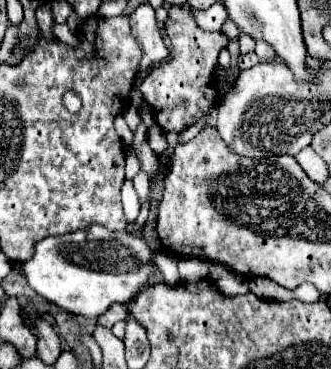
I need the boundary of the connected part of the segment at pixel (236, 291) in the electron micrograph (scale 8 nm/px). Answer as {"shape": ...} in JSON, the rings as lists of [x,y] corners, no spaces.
{"shape":[[[211,265],[211,277],[225,295],[243,295],[249,291],[247,279],[243,275],[235,275],[235,271],[229,267]]]}

